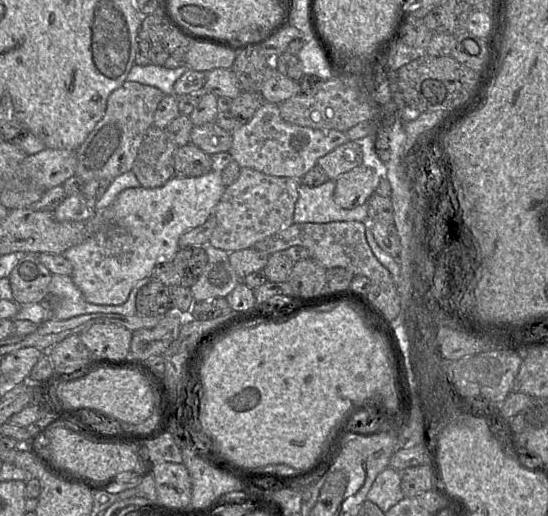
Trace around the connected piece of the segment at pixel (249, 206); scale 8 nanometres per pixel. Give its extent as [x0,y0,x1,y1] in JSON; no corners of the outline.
[209,168,299,253]

